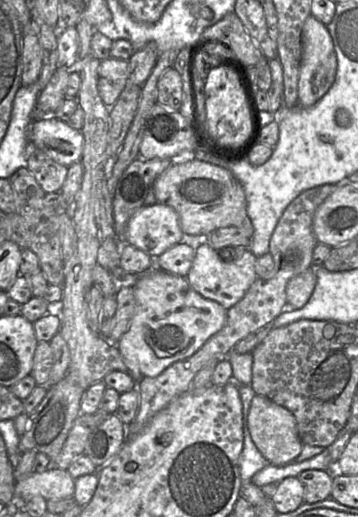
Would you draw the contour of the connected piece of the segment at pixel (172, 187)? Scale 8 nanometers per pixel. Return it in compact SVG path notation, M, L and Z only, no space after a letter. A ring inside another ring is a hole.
M192 161L171 165L161 173L153 184L157 202L175 209L185 235L208 236L214 230L236 226L252 239L254 228L247 213L244 189L226 167L207 161Z

